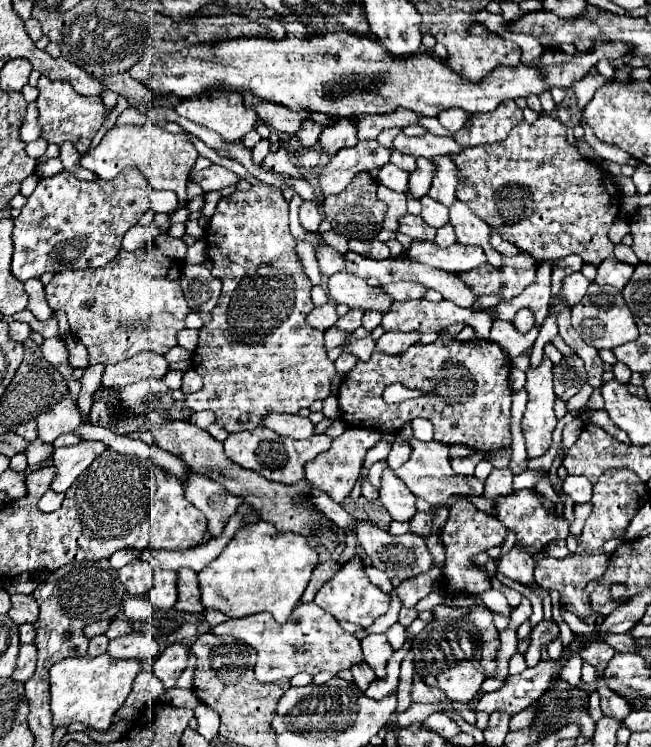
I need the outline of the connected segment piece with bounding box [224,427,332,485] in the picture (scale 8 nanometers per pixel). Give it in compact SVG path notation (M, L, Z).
M256 427L252 431L242 431L242 433L230 433L228 439L224 441L224 451L228 455L228 459L232 459L234 463L238 463L240 467L252 469L256 473L260 473L262 477L270 479L270 481L278 481L278 483L296 483L300 479L304 479L304 465L308 461L312 461L318 453L326 451L330 447L330 437L328 435L312 435L306 441L296 441L290 437L282 437L276 435L272 429L268 427Z

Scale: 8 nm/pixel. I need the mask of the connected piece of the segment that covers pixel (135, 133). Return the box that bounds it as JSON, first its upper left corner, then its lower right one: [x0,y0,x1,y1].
[80,125,198,199]

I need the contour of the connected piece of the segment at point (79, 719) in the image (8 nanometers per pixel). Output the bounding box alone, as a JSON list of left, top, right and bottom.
[50,653,142,731]

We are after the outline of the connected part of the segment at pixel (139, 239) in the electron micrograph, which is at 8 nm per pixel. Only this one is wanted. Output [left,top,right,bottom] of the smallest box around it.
[122,222,161,251]

